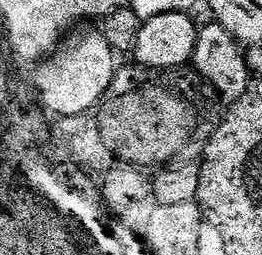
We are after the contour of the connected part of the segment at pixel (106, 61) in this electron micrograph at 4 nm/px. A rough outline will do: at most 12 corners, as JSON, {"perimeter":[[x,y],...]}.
{"perimeter":[[98,28],[68,33],[34,74],[54,113],[90,114],[117,53]]}

